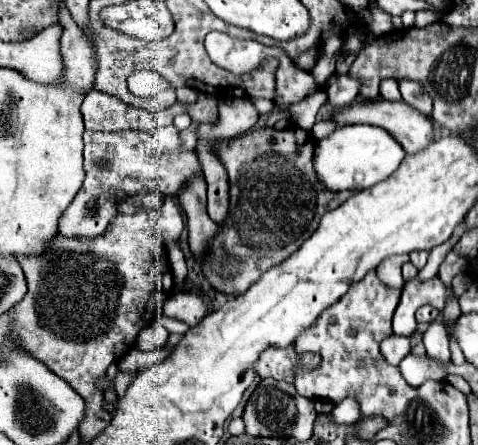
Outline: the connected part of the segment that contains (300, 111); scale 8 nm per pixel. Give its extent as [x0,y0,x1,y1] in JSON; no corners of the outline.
[286,91,326,131]

